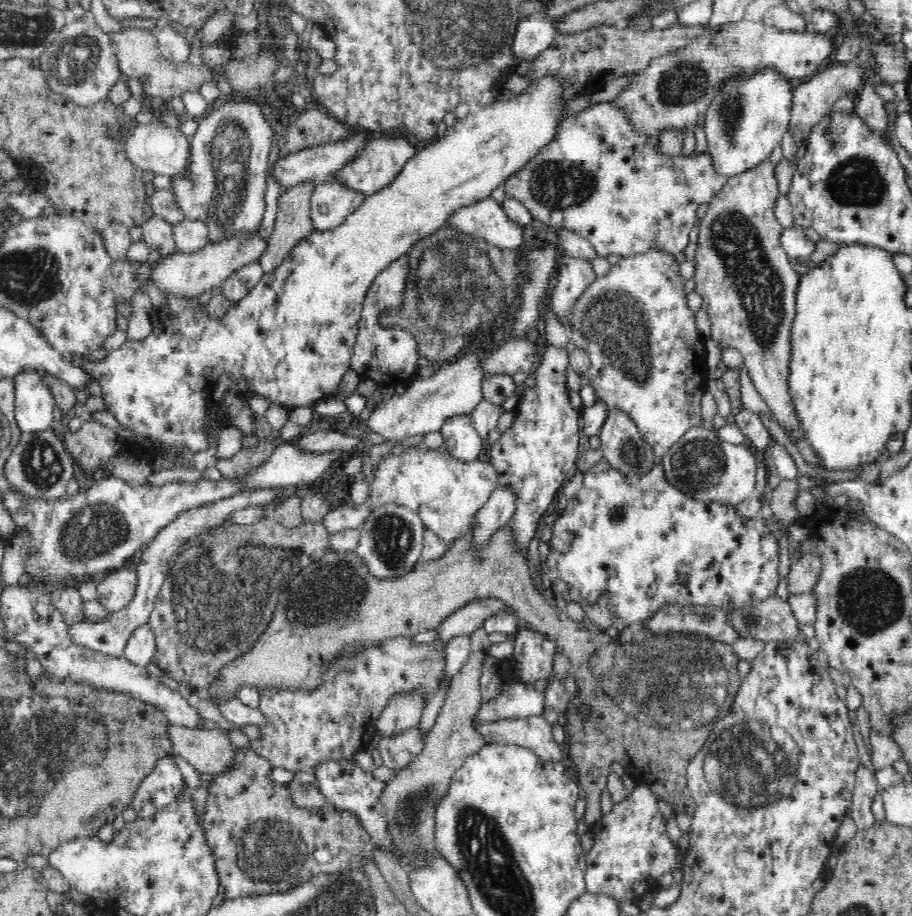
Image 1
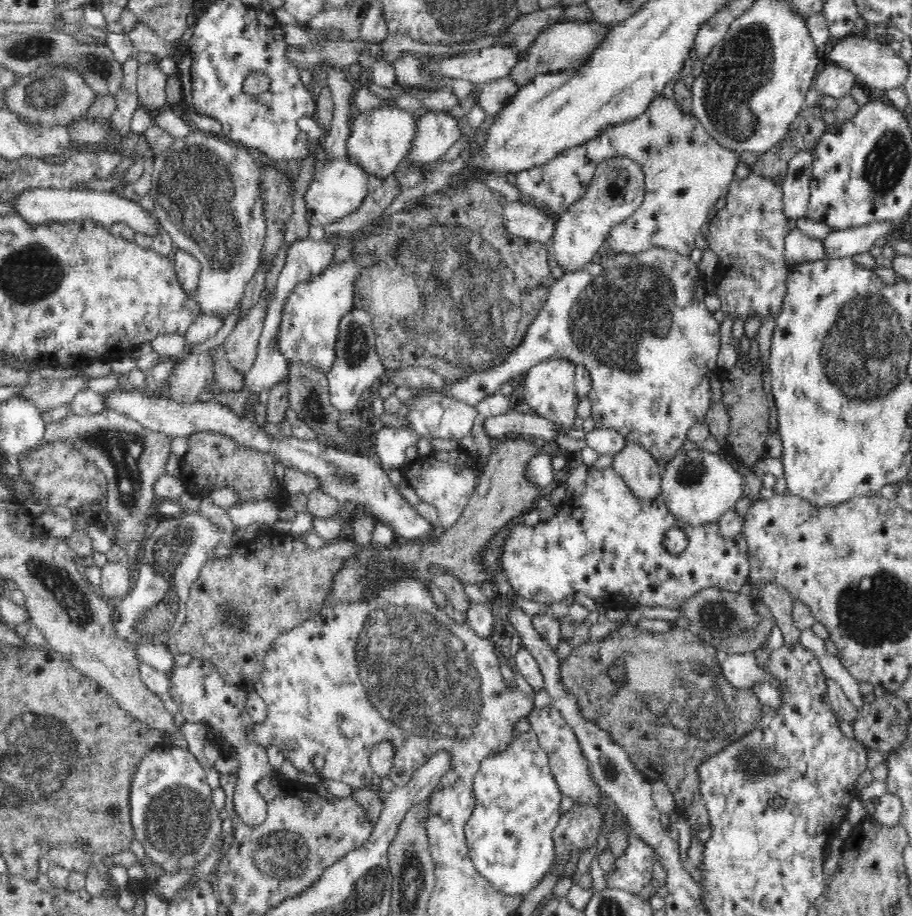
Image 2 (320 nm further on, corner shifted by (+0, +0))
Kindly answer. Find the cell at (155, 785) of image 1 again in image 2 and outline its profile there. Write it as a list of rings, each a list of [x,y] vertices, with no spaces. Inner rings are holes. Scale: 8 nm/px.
[[[163,745],[152,750],[138,764],[130,788],[134,838],[142,843],[148,858],[162,866],[164,874],[208,856],[224,825],[213,805],[206,772],[188,749]]]

